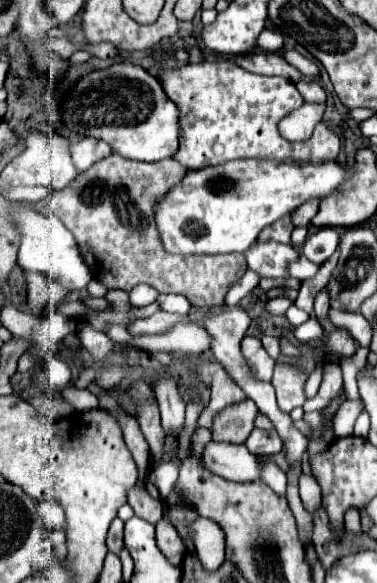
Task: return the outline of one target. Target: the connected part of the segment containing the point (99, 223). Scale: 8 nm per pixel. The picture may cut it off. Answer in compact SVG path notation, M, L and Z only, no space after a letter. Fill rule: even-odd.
M111 155L77 175L65 189L53 191L43 203L37 203L37 209L63 221L63 225L73 233L85 263L93 271L93 277L105 283L109 289L131 291L137 283L147 283L159 293L179 293L195 307L223 305L229 283L247 271L243 255L171 255L165 253L163 245L159 243L159 229L155 229L155 205L159 199L163 199L163 195L167 195L167 191L171 191L171 187L175 187L175 183L179 183L179 179L183 179L183 175L187 175L187 169L175 159L143 163Z

